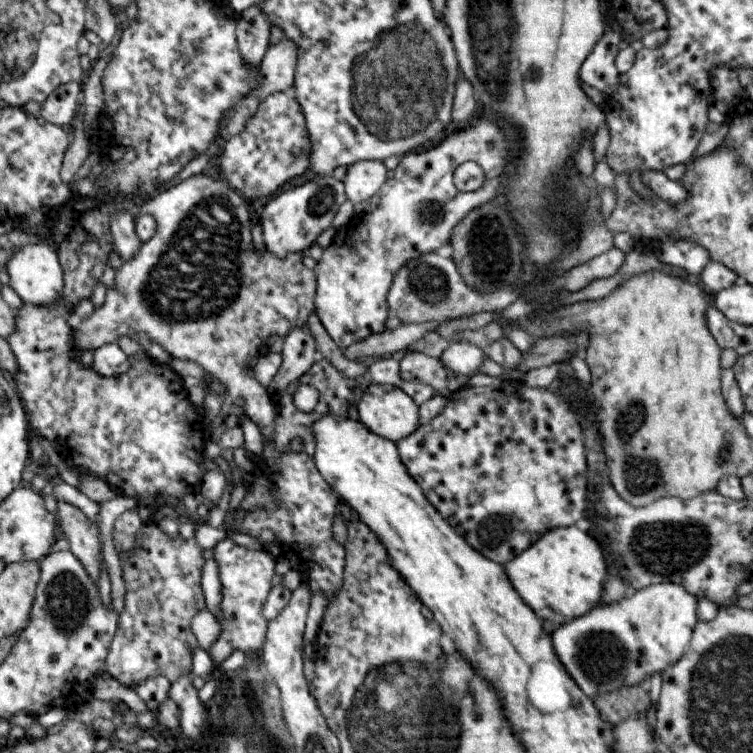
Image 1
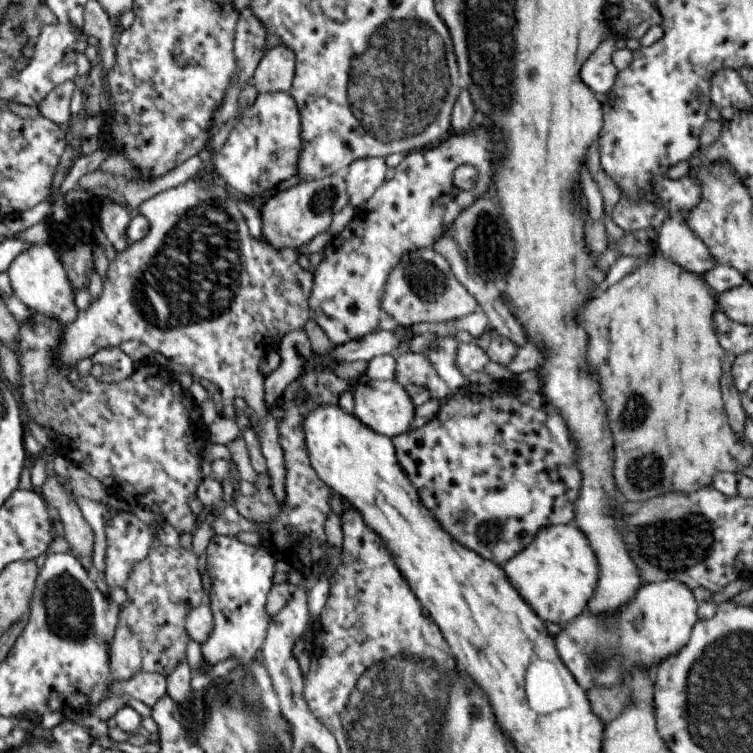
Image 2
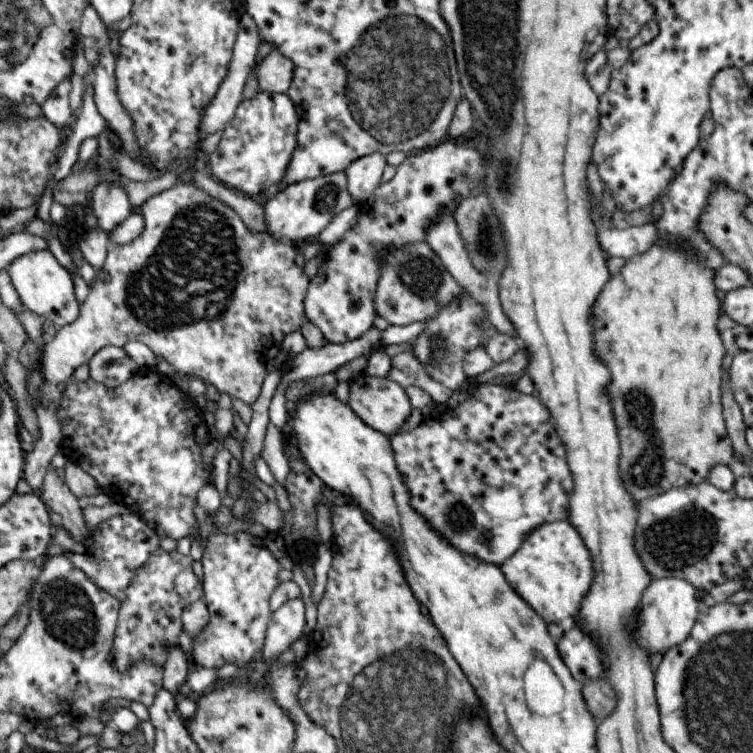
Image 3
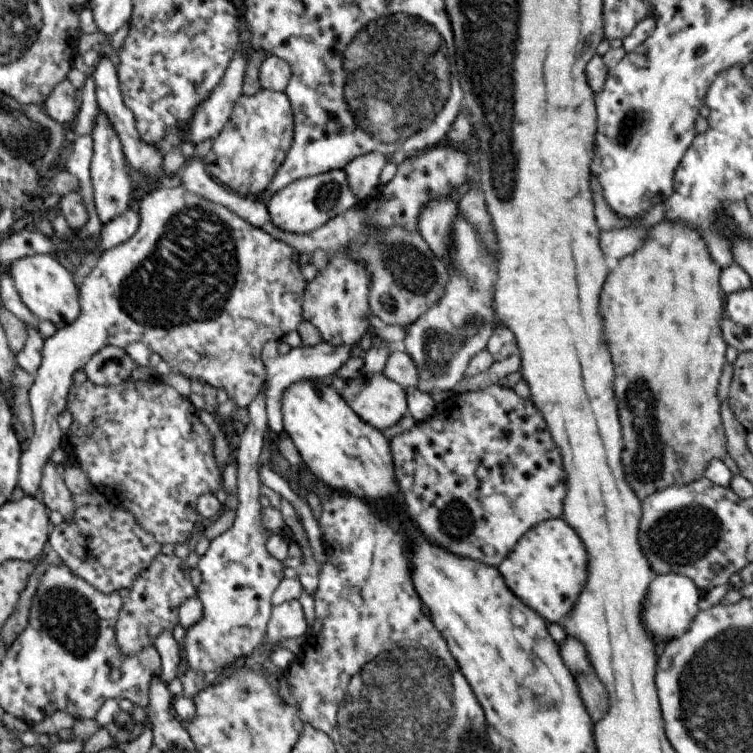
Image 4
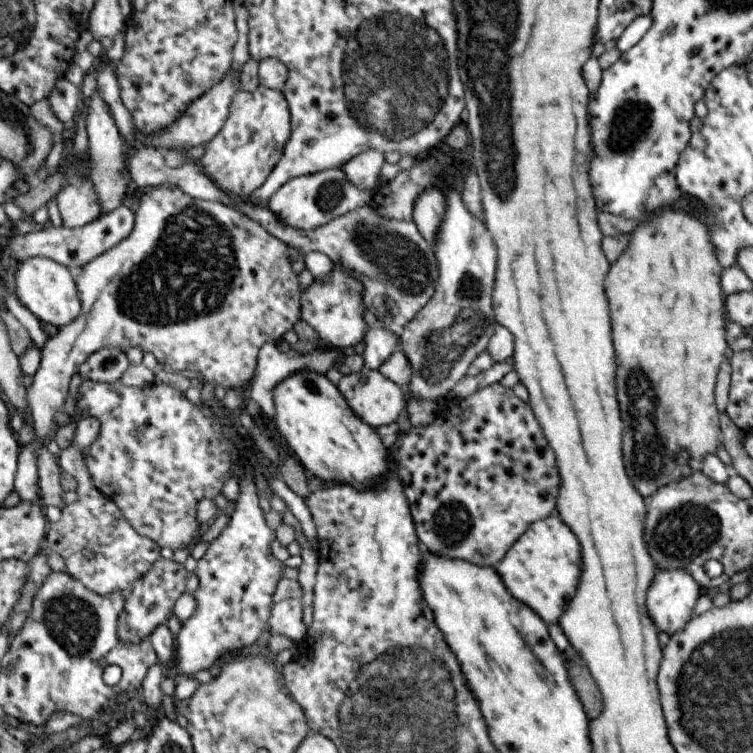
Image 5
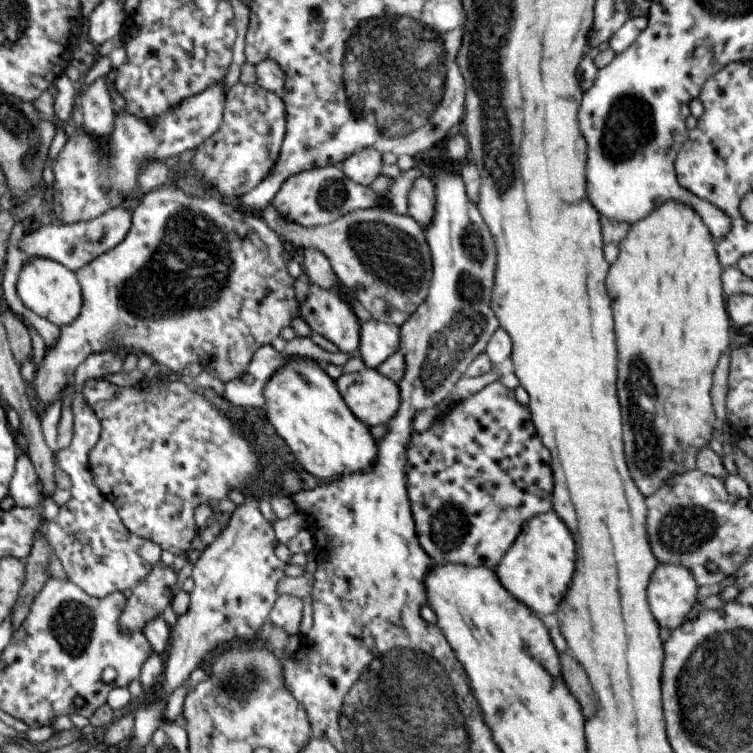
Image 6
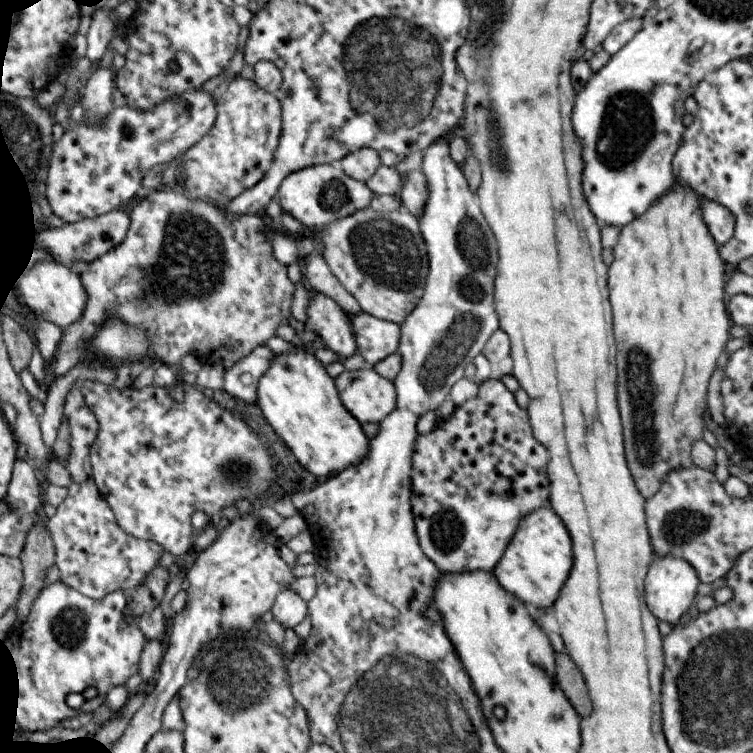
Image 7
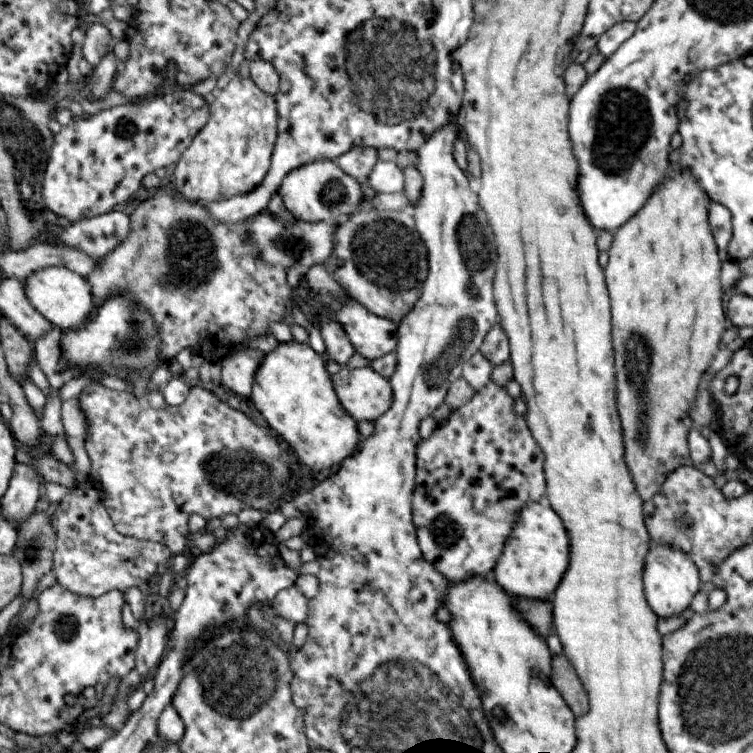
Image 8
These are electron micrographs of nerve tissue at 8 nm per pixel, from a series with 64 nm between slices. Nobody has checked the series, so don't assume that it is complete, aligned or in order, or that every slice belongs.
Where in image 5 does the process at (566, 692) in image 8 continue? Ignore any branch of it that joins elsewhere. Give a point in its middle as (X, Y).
(589, 694)

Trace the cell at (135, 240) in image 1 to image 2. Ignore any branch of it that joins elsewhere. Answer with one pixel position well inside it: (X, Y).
(115, 217)

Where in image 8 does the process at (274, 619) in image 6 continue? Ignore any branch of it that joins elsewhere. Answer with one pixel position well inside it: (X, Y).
(290, 604)

